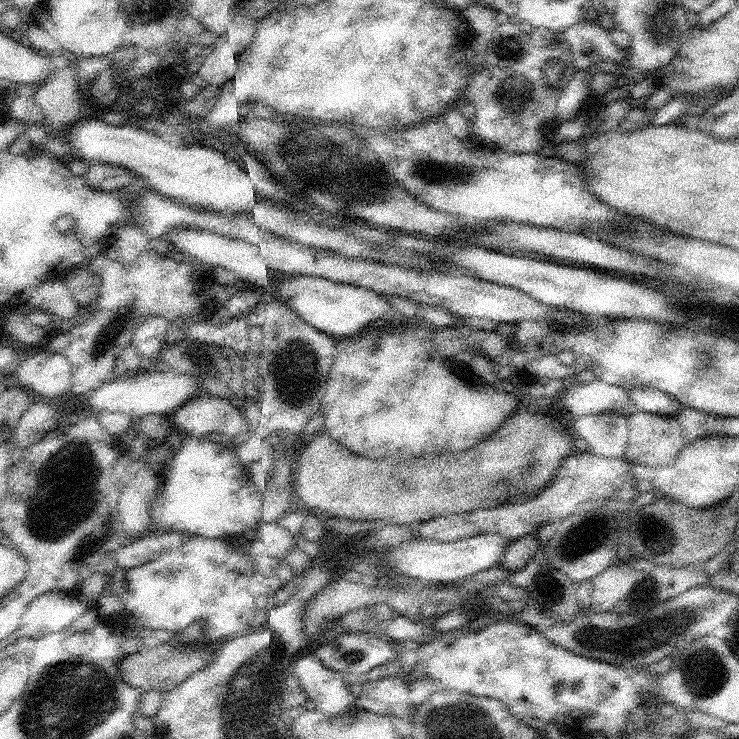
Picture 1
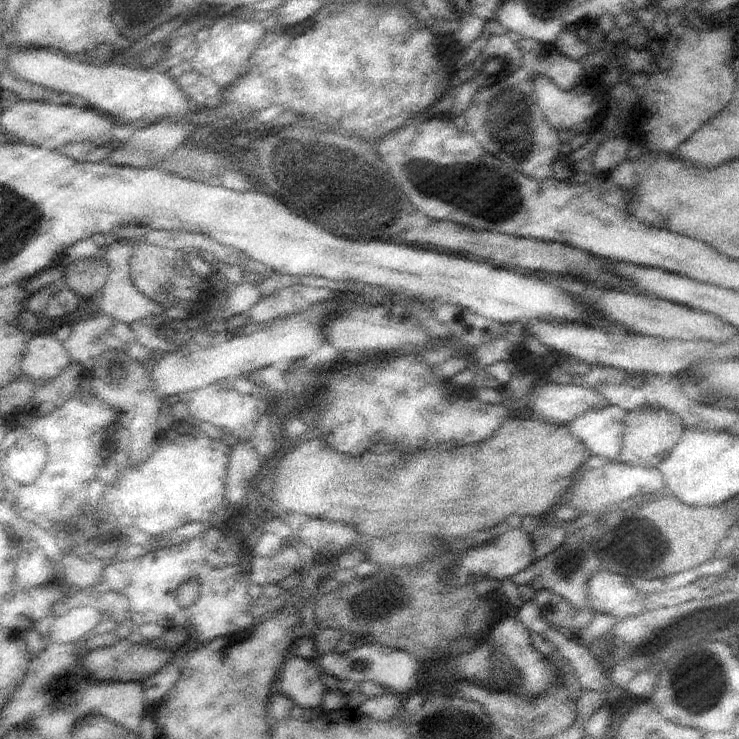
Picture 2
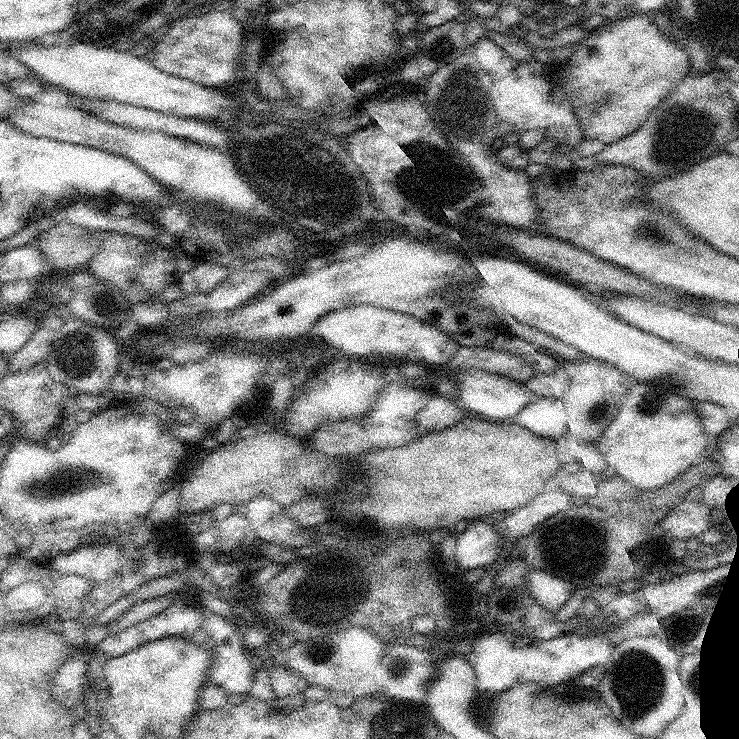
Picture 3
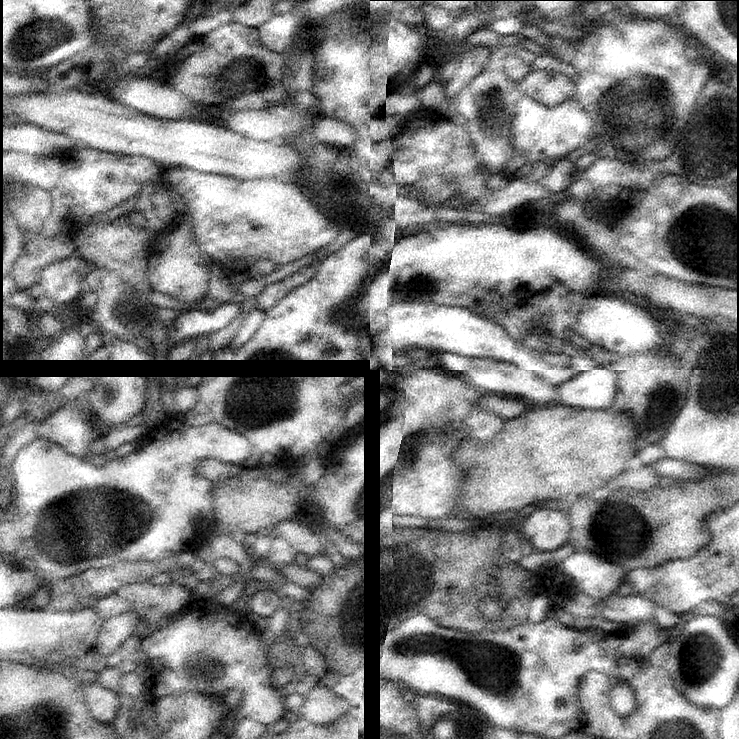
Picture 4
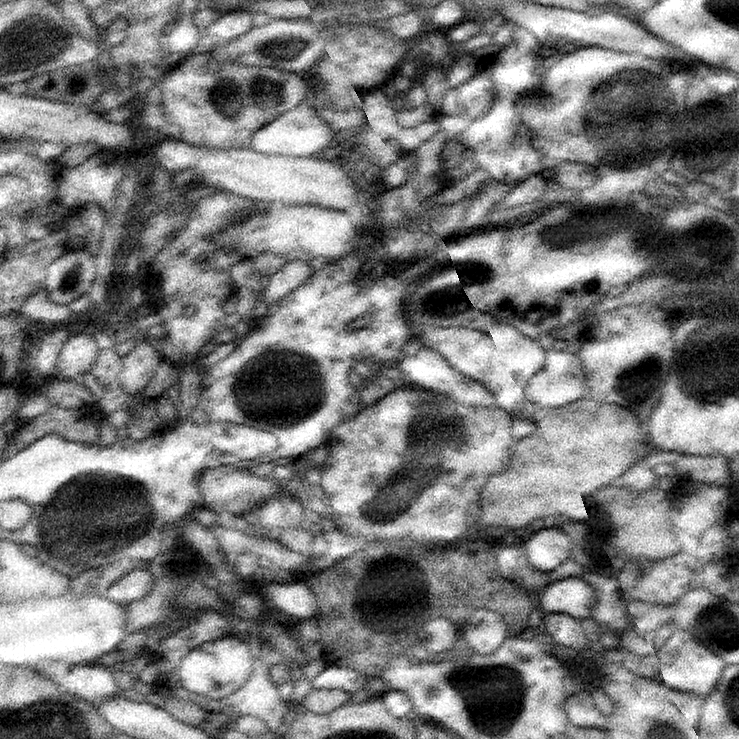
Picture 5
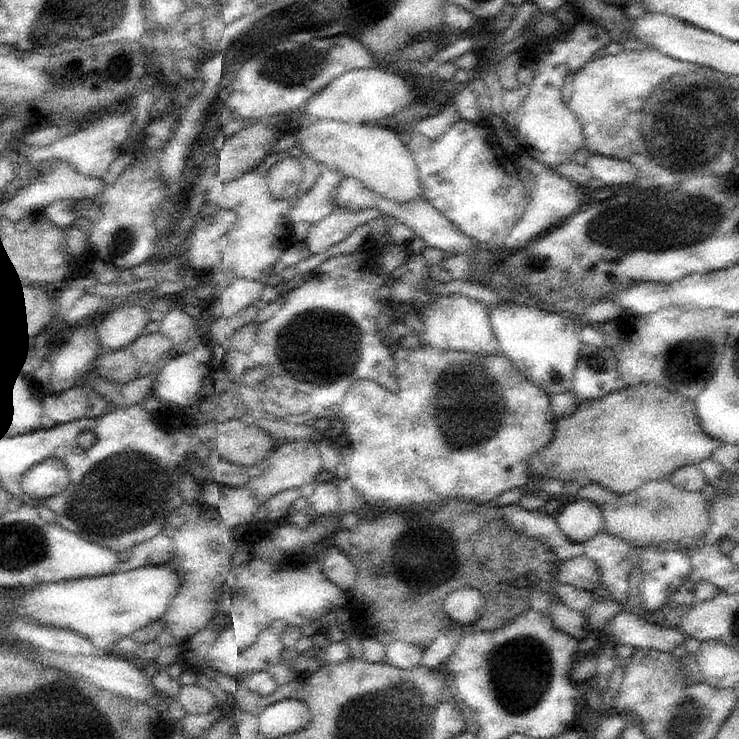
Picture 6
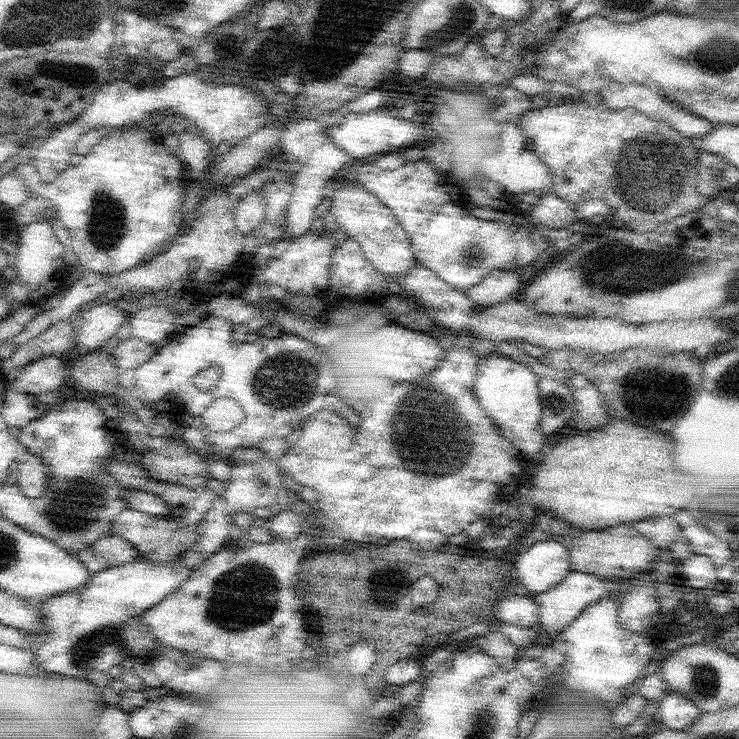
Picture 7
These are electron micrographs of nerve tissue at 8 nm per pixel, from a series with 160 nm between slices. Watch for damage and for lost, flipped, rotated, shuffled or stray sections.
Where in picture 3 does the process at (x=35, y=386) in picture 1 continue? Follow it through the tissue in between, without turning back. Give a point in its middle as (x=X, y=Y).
(x=9, y=334)

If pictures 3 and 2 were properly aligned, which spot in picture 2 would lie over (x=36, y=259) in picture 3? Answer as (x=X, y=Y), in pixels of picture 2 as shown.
(x=72, y=280)

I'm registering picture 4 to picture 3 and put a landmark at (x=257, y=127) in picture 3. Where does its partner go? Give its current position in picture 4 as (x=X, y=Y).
(x=289, y=139)

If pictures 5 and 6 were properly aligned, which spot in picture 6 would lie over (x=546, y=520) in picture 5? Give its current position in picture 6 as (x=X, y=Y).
(x=578, y=492)

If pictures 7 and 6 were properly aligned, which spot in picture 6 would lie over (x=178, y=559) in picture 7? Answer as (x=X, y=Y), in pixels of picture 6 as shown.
(x=217, y=551)

